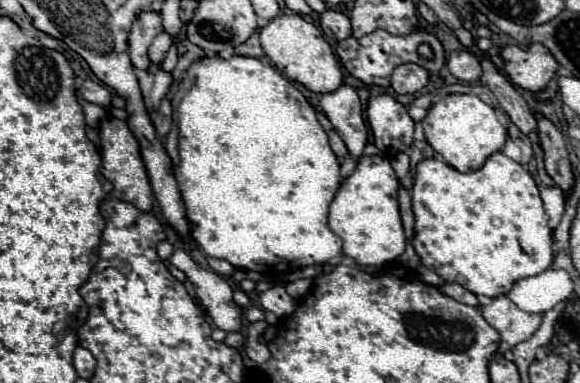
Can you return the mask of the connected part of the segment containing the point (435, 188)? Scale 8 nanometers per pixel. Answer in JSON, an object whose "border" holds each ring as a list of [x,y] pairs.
{"border":[[[502,152],[492,154],[482,168],[476,172],[458,172],[444,160],[428,158],[415,169],[412,206],[416,216],[414,250],[424,266],[434,270],[446,282],[458,282],[476,296],[498,296],[506,294],[516,280],[536,276],[552,264],[553,238],[548,228],[548,214],[542,206],[538,184],[522,164],[504,156]]]}

